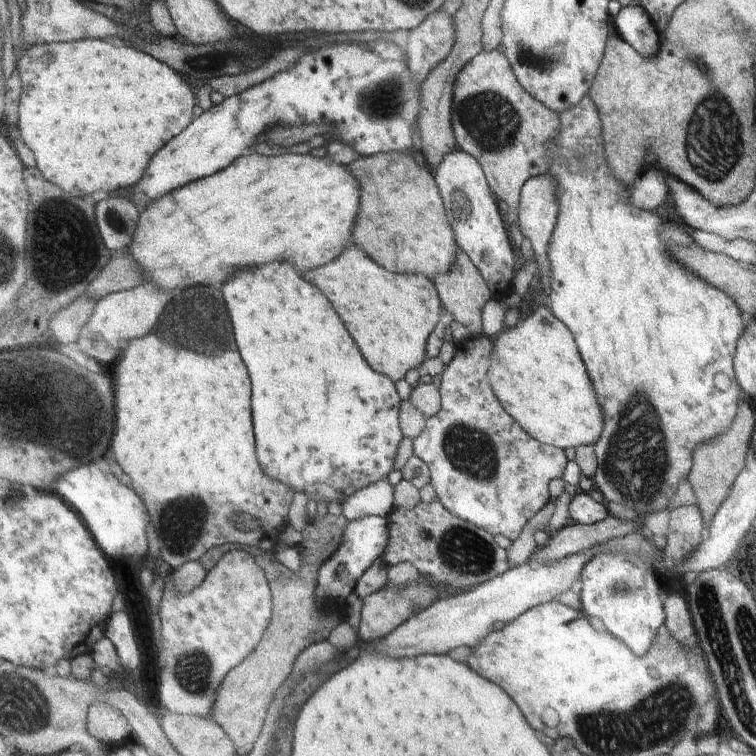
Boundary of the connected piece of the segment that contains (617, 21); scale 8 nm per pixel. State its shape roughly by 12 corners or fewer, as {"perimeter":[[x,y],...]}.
{"perimeter":[[622,7],[615,32],[652,57],[658,31],[645,8]]}

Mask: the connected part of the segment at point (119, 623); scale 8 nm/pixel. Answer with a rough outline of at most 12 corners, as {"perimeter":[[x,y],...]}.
{"perimeter":[[126,611],[111,613],[106,637],[125,670],[141,666]]}

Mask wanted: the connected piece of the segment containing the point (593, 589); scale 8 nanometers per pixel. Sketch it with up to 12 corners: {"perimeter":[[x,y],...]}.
{"perimeter":[[599,553],[583,613],[645,656],[665,620],[650,564]]}

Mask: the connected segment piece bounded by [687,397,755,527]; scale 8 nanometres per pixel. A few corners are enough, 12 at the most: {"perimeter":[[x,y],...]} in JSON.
{"perimeter":[[738,402],[730,427],[692,453],[687,481],[705,527],[743,470],[754,426]]}

